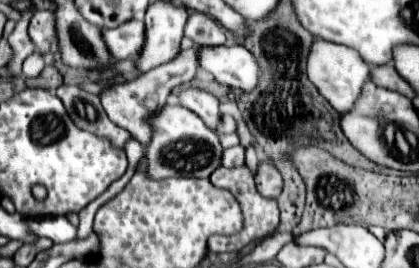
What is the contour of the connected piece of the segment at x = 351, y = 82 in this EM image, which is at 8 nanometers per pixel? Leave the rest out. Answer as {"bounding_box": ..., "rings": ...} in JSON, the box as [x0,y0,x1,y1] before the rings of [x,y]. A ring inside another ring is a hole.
{"bounding_box":[308,38,372,114],"rings":[[[316,38],[312,48],[310,48],[310,56],[308,56],[308,78],[310,82],[314,82],[314,86],[318,88],[318,92],[340,112],[346,114],[356,106],[356,100],[362,94],[362,86],[370,80],[372,68],[360,58],[360,54],[348,46],[342,44],[334,44],[334,42],[326,42]]]}

